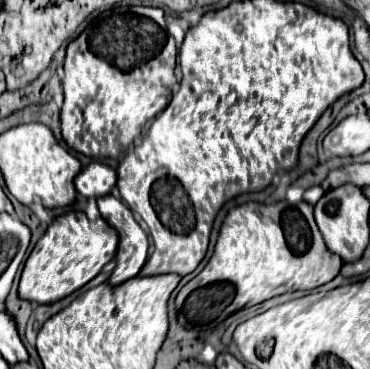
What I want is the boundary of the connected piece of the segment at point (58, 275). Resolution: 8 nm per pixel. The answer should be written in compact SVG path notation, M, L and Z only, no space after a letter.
M76 210L58 216L48 226L44 236L36 242L34 250L30 252L24 264L18 286L20 298L38 304L50 304L70 296L86 282L90 282L114 258L118 240L120 240L118 232L102 218L88 220L84 212Z

